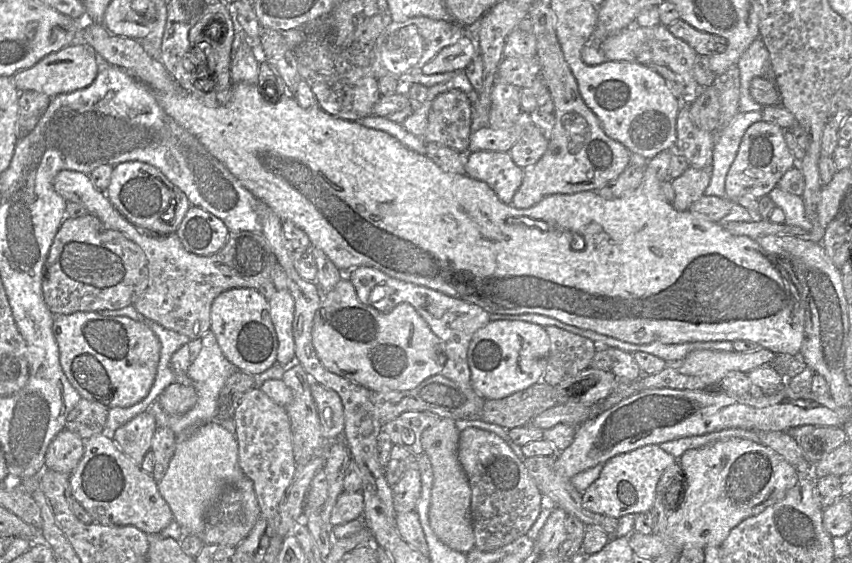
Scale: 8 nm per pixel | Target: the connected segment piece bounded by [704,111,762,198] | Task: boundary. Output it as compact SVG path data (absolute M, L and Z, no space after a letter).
M761 111L738 112L727 125L715 133L711 177L704 195L725 198L725 178L733 163L746 130L762 121Z

